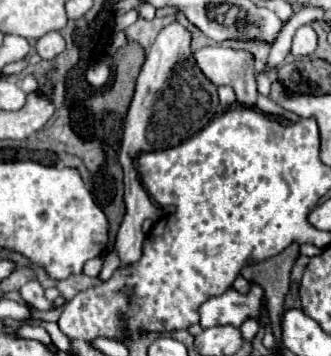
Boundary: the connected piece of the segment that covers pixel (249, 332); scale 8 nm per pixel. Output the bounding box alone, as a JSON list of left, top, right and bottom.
[240,318,260,340]

